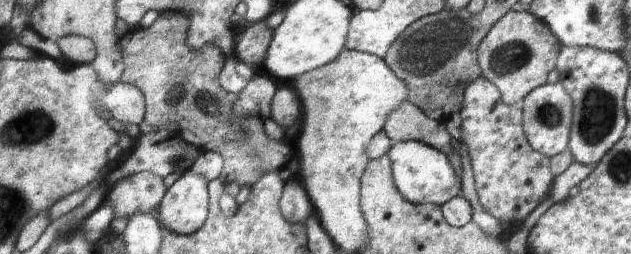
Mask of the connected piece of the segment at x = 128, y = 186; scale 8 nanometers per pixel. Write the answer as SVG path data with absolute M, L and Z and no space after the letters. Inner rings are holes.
M149 171L129 174L113 185L105 204L113 208L114 218L126 218L127 222L139 212L152 214L167 192L163 179Z

